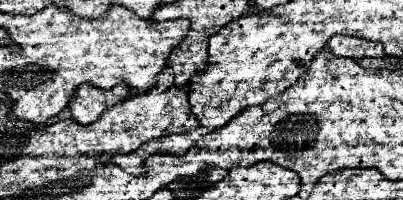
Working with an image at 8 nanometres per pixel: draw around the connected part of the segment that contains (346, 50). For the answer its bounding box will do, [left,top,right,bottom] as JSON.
[329,36,385,58]

